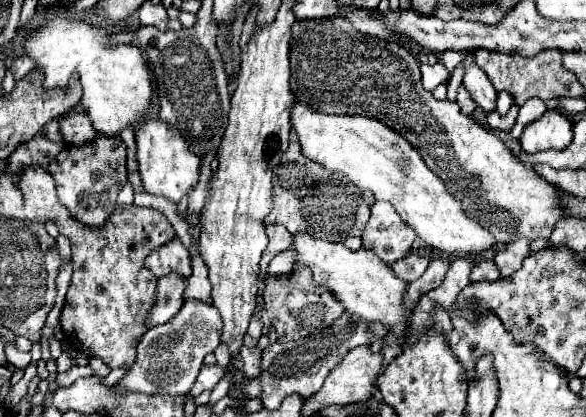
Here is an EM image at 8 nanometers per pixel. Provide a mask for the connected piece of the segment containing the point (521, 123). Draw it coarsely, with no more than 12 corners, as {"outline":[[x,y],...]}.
{"outline":[[531,98],[520,107],[511,134],[519,138],[523,128],[540,118],[546,105]]}

